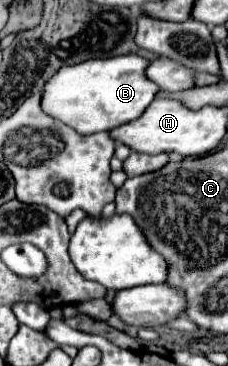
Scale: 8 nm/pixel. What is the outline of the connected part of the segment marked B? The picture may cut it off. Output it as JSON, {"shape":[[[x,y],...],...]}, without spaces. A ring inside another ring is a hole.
{"shape":[[[119,55],[111,59],[89,59],[71,67],[61,67],[41,91],[41,107],[53,119],[79,133],[111,131],[137,119],[155,99],[159,87],[145,77],[147,59],[139,55]]]}

